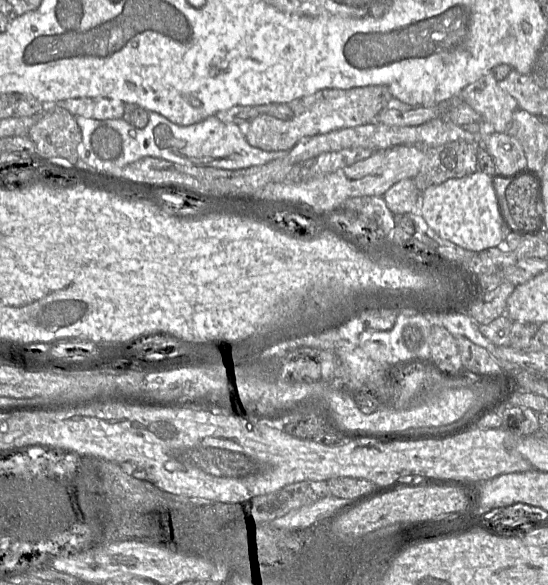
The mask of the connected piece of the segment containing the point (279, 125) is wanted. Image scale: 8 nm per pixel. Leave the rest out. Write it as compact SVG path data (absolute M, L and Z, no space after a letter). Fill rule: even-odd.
M372 85L351 89L323 89L292 103L294 117L290 120L262 114L246 124L239 125L246 140L265 151L290 150L305 137L325 134L335 130L361 126L376 120L388 107L393 96L385 85Z

